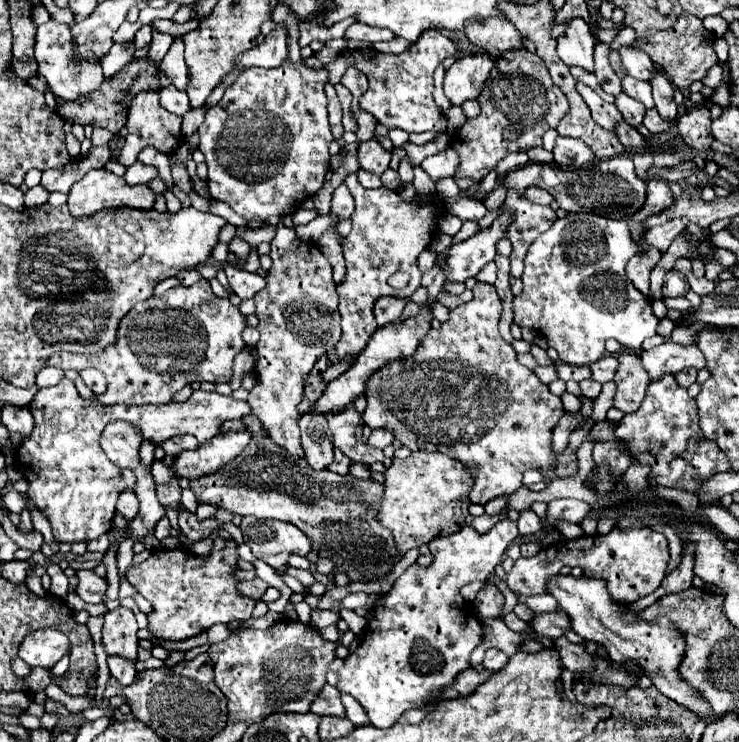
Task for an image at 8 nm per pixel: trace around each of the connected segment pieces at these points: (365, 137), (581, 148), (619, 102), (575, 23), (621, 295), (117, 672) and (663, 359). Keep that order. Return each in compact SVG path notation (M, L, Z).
M353 101L353 103L351 103L351 113L353 113L353 119L355 119L355 121L357 121L357 125L359 125L357 139L359 139L359 141L369 141L369 139L373 137L375 125L377 125L375 117L371 117L367 111L363 111L363 109L359 107L359 103L357 103L357 101Z
M557 137L553 155L555 155L555 165L563 169L591 167L597 163L595 155L591 155L591 149L581 139L571 139L571 137Z
M621 93L621 95L617 95L617 99L615 99L615 105L617 105L619 113L623 115L623 119L625 119L625 121L627 121L631 127L637 127L637 125L641 125L641 121L643 121L643 115L645 115L645 107L643 107L643 103L641 103L641 101L637 101L637 99L631 99L629 95Z
M575 17L567 23L565 33L557 39L557 53L565 65L579 65L587 71L593 71L593 49L597 39L591 35L589 25Z
M567 215L565 219L557 219L553 223L553 227L549 231L545 231L543 235L539 235L533 245L529 247L529 253L525 257L525 271L521 275L523 279L523 291L521 295L517 295L513 299L513 313L515 313L515 325L519 327L529 327L537 333L541 333L549 347L553 347L557 353L559 353L559 359L569 363L569 365L591 365L595 363L597 359L603 357L603 351L605 351L605 341L607 339L617 339L625 349L633 349L633 351L639 351L641 349L641 343L647 339L647 337L653 337L655 335L655 329L657 329L657 323L659 319L653 315L651 311L651 301L647 295L643 295L641 291L637 291L637 287L627 279L627 273L625 273L625 265L631 257L635 255L641 255L641 247L631 239L631 233L629 233L629 227L627 227L627 221L621 219L621 221L615 221L615 219L607 219L607 217L599 217L599 215Z
M109 655L107 657L107 665L109 665L111 675L121 685L127 685L127 683L133 683L135 681L135 675L137 675L135 659L127 659L127 657L121 657L121 655Z
M663 343L655 349L643 351L641 361L645 371L649 373L649 381L657 381L665 375L675 375L685 367L703 369L705 359L703 353L697 349L697 345L677 345L677 343Z

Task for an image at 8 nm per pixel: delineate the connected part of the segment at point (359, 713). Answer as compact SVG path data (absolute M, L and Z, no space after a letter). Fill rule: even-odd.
M341 693L341 701L347 709L347 717L355 723L355 725L367 725L369 723L369 717L365 713L365 709L359 705L359 701L355 701L351 695L347 693Z

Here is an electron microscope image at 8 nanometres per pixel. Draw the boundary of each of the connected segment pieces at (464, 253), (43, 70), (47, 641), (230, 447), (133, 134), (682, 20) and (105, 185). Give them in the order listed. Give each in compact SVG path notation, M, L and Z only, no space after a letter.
M501 207L501 213L491 227L481 229L477 235L469 237L459 245L453 245L451 255L447 259L449 269L445 269L445 277L449 281L465 281L469 277L477 277L477 273L489 261L495 259L495 245L499 239L505 237L505 231L511 225L511 221L513 213L507 211L507 207Z
M53 19L39 25L39 29L37 29L35 59L39 65L37 73L43 75L49 83L51 91L65 101L77 101L79 97L85 97L85 95L97 91L105 79L101 73L101 67L91 67L89 63L79 63L79 67L75 67L75 57L73 57L73 47L71 47L71 31L65 23L57 23Z
M53 627L33 631L19 645L19 657L31 667L51 669L65 653L69 653L69 639Z
M249 431L219 433L211 441L201 443L197 449L183 451L175 459L175 471L179 473L179 477L187 477L187 479L209 475L211 471L223 467L223 463L235 459L235 455L239 455L239 451L243 451L243 447L247 447L249 441L251 441Z
M141 91L131 99L129 109L127 109L127 129L129 129L129 133L125 137L125 147L121 149L121 155L115 159L125 167L133 165L137 161L139 151L147 145L153 145L155 149L159 149L163 153L173 153L183 139L181 137L181 117L173 115L161 107L157 91Z
M681 13L677 23L671 29L659 31L647 39L637 39L635 43L631 43L631 47L645 51L651 57L651 61L657 67L661 67L661 71L669 77L669 81L677 89L687 89L693 81L703 79L705 73L713 65L717 65L717 55L713 51L713 43L715 43L715 35L703 27L703 21L699 17Z
M97 169L97 171L89 171L79 183L75 183L75 187L71 187L69 191L69 211L75 217L85 217L85 215L93 215L95 211L103 209L103 207L133 207L133 209L153 209L155 203L155 191L149 185L127 185L123 177L113 175L107 169Z

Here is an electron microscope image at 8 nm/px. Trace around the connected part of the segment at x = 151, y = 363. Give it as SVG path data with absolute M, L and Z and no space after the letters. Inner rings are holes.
M201 279L191 287L173 287L161 297L151 297L143 303L137 303L119 323L117 339L111 347L95 353L95 355L81 355L81 353L69 353L61 351L47 359L47 365L59 367L63 371L67 369L87 369L95 367L107 377L107 391L103 395L95 395L95 401L101 405L159 405L169 403L173 395L183 389L185 385L191 385L193 381L209 381L209 383L229 383L233 375L233 359L237 353L243 351L245 343L241 339L241 333L245 329L245 315L229 303L229 299L217 297L211 291L209 281Z

